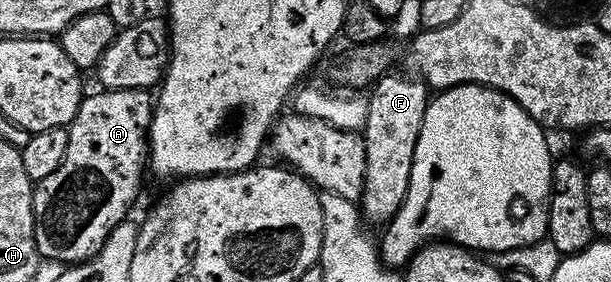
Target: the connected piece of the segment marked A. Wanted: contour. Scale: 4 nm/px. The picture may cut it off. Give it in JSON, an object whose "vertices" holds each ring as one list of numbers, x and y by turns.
{"vertices":[[141,87,124,91,99,89,96,95,88,94,84,98,75,119,67,127,69,149,65,161,61,161,49,177,38,180,31,192,35,240,43,259,52,259,64,265,84,263,98,254,110,231,128,218,127,210,134,205,143,187,143,167,145,171,149,163,152,114,152,92]]}

